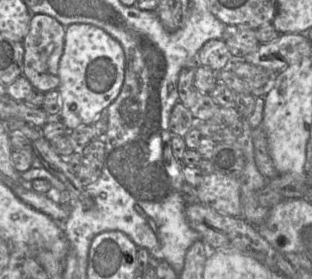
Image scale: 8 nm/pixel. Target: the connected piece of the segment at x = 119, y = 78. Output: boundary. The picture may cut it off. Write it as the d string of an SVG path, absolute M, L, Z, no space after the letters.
M84 23L66 27L63 54L59 62L62 109L60 119L69 130L94 124L100 113L118 97L125 75L121 44L103 29Z

